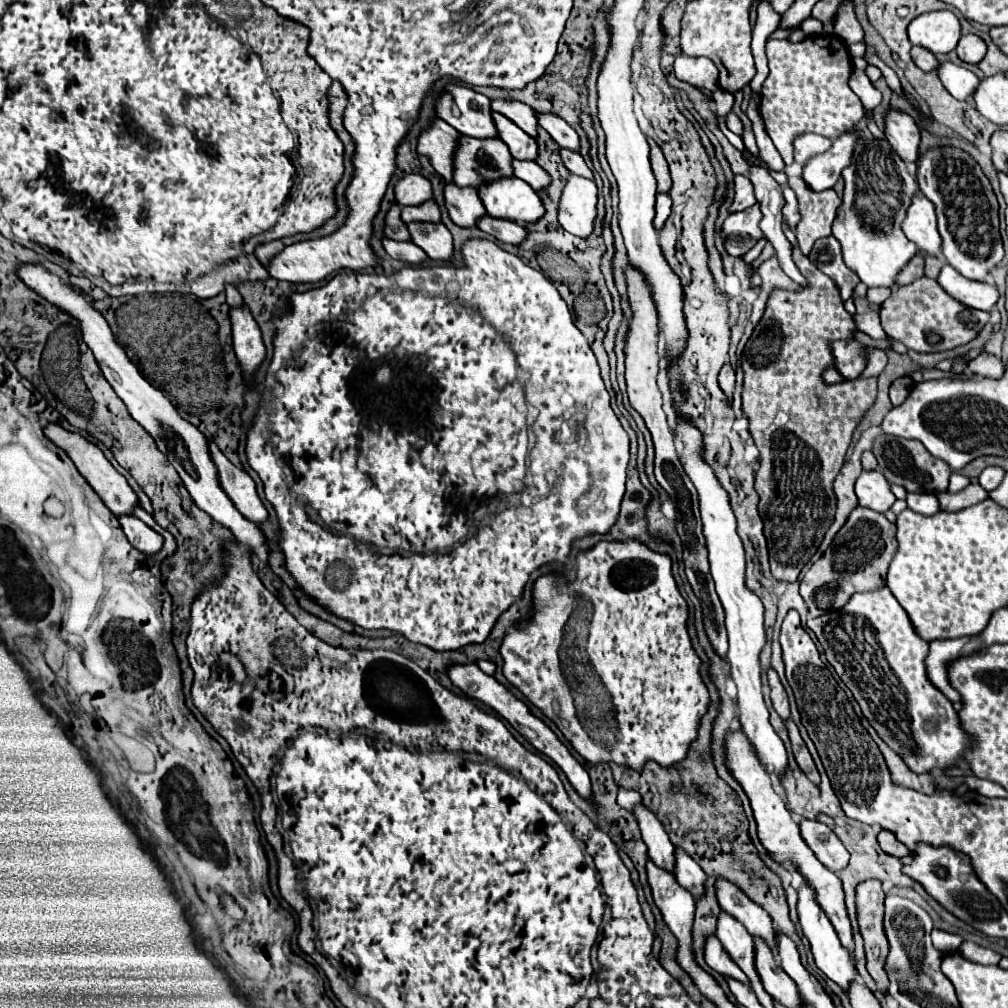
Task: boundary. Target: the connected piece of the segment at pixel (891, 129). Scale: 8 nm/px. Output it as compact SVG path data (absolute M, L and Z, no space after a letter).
M889 111L885 119L885 137L901 159L917 163L921 133L917 121L911 115Z

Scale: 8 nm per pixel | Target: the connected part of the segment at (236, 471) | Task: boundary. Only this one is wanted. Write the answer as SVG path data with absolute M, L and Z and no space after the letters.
M211 441L211 453L219 471L221 487L229 495L229 499L235 503L235 507L241 511L241 515L253 523L265 523L269 519L269 513L257 495L255 481L243 469L227 461L213 441Z

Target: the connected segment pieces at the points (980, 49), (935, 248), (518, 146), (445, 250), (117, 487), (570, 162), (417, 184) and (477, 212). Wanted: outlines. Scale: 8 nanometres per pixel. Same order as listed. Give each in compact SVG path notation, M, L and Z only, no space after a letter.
M963 35L959 45L957 45L957 55L961 61L965 63L979 63L983 57L985 57L985 51L987 51L987 45L981 37L977 35Z
M915 195L903 221L903 231L907 239L911 239L919 247L919 251L925 251L933 257L941 255L941 235L937 231L935 211L929 199Z
M495 113L495 125L499 125L499 137L507 143L507 147L511 147L511 155L515 155L515 159L537 161L539 147L531 135L527 135L501 113Z
M409 223L411 239L431 259L451 261L453 259L453 237L443 223Z
M53 423L45 427L45 435L47 435L57 447L61 447L61 449L67 451L67 455L71 457L71 461L75 463L75 467L79 469L79 473L87 479L87 483L97 491L97 495L103 499L103 503L105 503L117 517L121 517L121 515L133 515L133 509L139 507L135 491L127 485L125 477L123 477L121 473L117 473L117 469L107 461L107 457L103 455L103 451L101 451L97 445L93 445L91 441L87 441L87 439L81 437L79 433L71 433L71 431L67 431L67 429L59 427L59 425L53 425Z
M561 149L561 157L563 157L565 167L567 167L571 173L575 173L575 175L579 175L579 177L585 177L585 179L593 179L593 171L587 167L587 163L583 161L583 157L581 157L579 153Z
M407 175L395 185L399 205L421 205L433 199L433 187L423 175Z
M455 183L445 185L445 205L449 209L449 217L459 227L477 227L477 221L487 215L477 191L463 191L455 187Z

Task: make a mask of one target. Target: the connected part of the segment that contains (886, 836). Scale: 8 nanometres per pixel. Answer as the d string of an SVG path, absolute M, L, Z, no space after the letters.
M883 829L877 839L879 839L881 849L883 849L885 853L889 853L889 855L895 855L895 857L901 859L901 857L905 857L905 855L911 853L903 843L899 843L899 841L895 839L895 835L893 835L891 831L885 831L885 829Z

